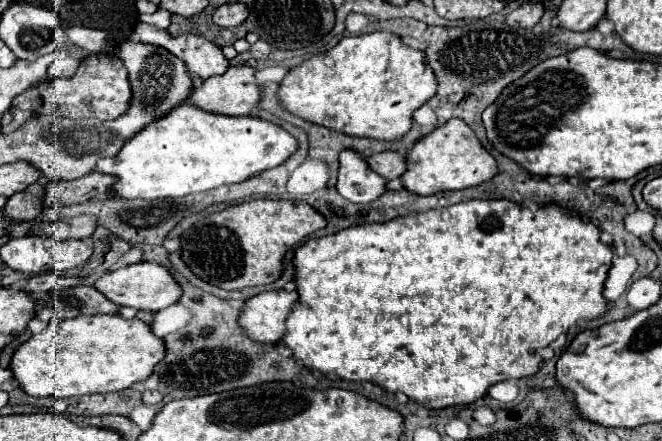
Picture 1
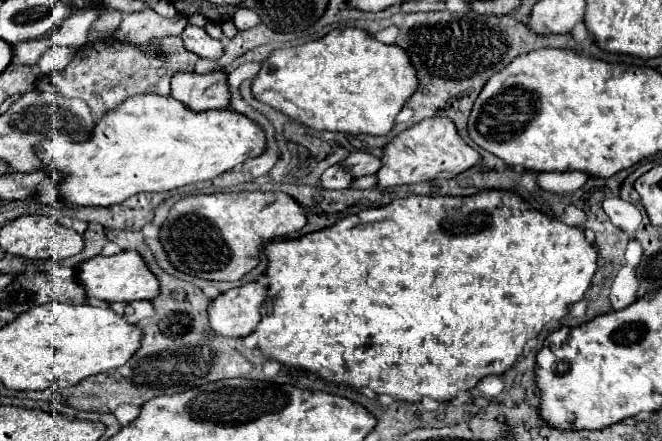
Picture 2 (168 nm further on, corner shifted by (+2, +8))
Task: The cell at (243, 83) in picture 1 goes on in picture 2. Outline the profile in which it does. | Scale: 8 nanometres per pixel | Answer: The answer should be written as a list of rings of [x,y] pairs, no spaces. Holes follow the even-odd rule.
[[[216,70],[214,74],[178,72],[176,76],[172,76],[170,96],[194,112],[226,108],[230,102],[228,82],[222,70]]]

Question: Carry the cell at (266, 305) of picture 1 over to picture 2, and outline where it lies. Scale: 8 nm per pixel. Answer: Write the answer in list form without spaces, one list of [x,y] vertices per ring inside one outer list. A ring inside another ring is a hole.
[[[250,282],[210,300],[208,322],[212,332],[226,338],[248,336],[260,322],[260,304],[266,298],[264,288],[260,282]]]

